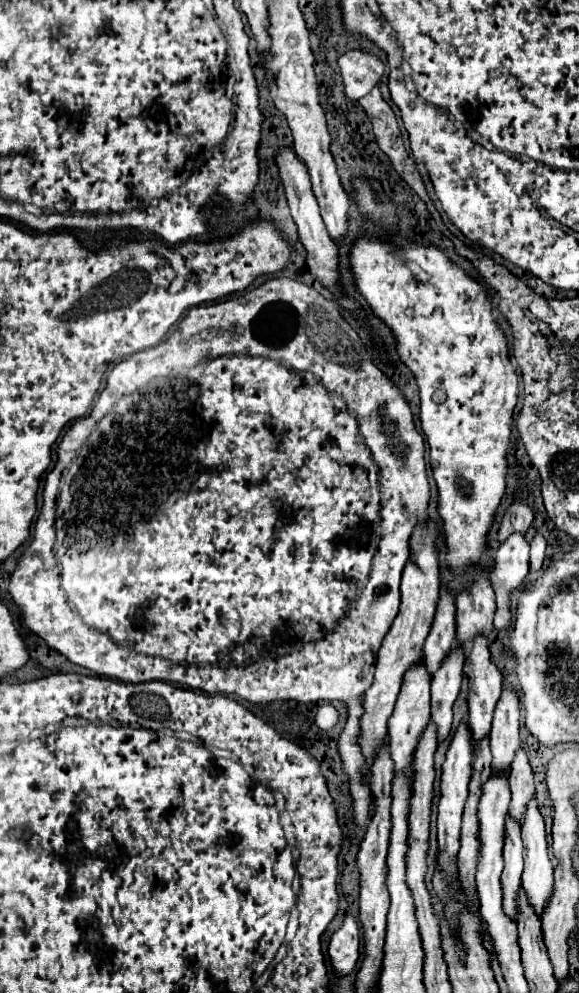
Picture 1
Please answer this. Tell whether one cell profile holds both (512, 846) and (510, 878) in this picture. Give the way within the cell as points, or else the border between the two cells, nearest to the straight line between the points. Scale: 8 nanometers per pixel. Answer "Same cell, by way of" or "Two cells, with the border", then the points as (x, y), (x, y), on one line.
Same cell, by way of (513, 862)

